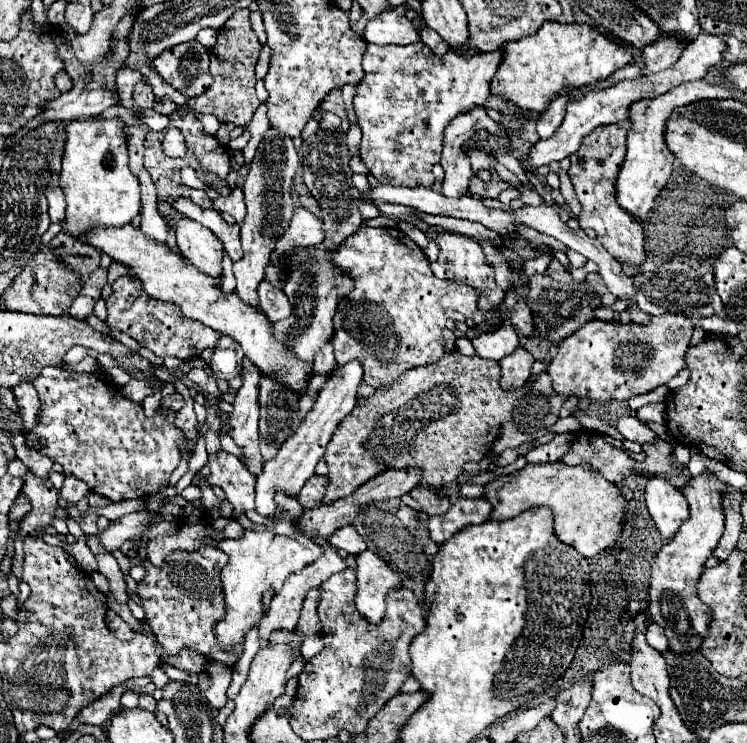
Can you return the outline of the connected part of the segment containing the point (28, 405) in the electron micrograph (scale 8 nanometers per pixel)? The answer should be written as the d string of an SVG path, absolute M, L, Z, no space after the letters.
M21 381L13 389L13 393L19 403L23 431L31 431L37 425L37 413L39 413L39 397L35 393L35 387L31 385L31 381Z

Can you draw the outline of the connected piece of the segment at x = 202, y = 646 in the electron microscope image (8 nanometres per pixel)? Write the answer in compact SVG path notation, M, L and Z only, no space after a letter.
M205 545L195 553L171 553L163 569L155 569L155 565L145 561L145 577L137 583L135 593L145 609L145 621L167 655L177 655L187 647L201 651L205 657L209 657L209 661L221 661L227 667L235 667L239 661L243 647L239 647L235 657L231 657L231 653L223 653L213 631L215 621L223 617L223 585L219 585L219 571L225 563L227 555L221 549Z

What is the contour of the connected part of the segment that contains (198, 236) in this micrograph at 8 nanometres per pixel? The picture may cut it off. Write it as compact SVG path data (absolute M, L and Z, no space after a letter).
M161 215L169 227L175 229L177 247L183 257L187 257L197 269L205 275L221 279L221 259L223 259L223 245L221 241L201 223L193 219L171 219Z

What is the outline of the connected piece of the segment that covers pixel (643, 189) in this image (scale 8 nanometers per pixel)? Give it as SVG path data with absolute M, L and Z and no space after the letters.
M691 81L691 83L683 83L683 85L667 91L663 97L643 99L643 101L637 101L631 105L631 115L629 115L631 129L627 133L627 157L625 157L625 163L621 165L619 177L615 181L615 197L617 197L621 209L631 213L639 221L645 221L645 215L651 211L655 197L667 185L671 169L673 169L673 161L675 161L675 155L667 149L665 137L663 137L669 113L675 107L683 107L683 105L689 105L695 101L727 99L727 97L731 97L731 91L727 91L723 87L709 85L707 81Z

